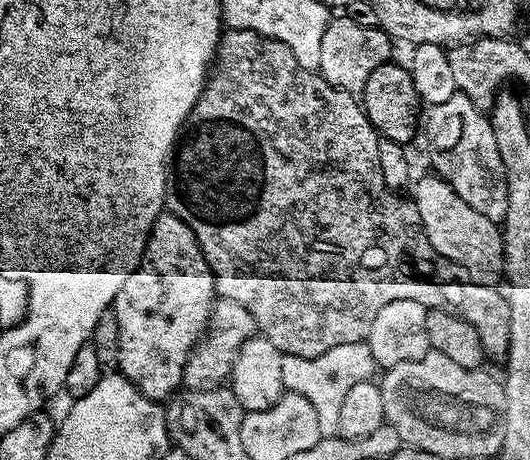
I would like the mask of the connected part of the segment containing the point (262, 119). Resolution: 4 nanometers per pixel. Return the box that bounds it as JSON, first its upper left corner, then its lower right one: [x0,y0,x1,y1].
[165,28,511,358]

